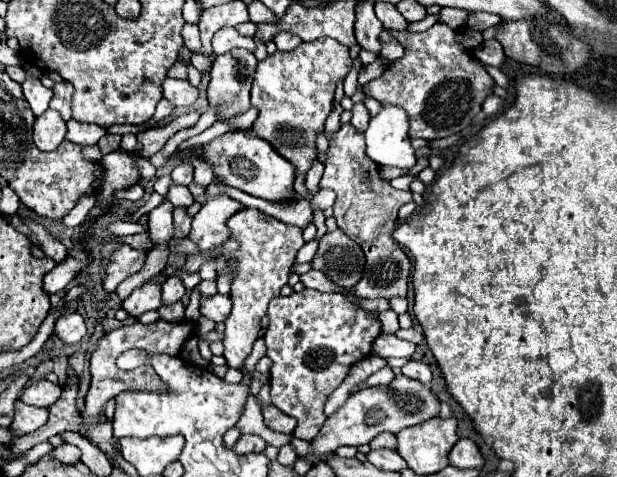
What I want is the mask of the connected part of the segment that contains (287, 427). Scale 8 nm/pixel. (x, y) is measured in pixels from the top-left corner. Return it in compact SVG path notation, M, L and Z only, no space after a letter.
M271 404L263 406L263 418L265 418L265 424L275 432L293 434L293 430L295 430L295 420L291 416L285 416L279 408L275 408Z

